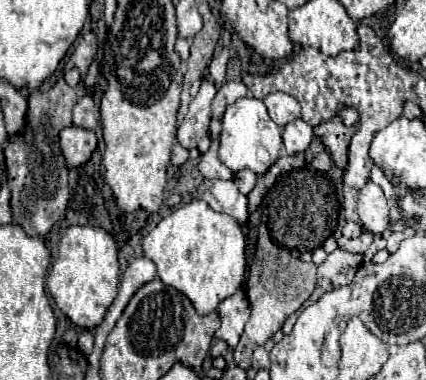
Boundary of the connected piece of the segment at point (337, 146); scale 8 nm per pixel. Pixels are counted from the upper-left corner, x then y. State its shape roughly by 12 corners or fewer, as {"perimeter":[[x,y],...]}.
{"perimeter":[[339,114],[315,126],[335,166],[345,170],[347,148],[357,126],[345,126]]}

